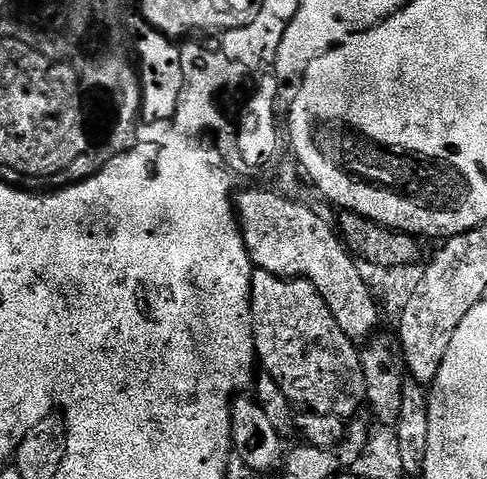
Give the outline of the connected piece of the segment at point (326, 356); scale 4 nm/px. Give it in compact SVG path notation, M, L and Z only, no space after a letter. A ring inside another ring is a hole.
M253 269L251 306L253 344L256 347L256 358L258 359L259 365L262 367L263 373L269 374L273 378L275 384L278 384L278 388L282 390L290 403L303 408L305 411L333 414L343 420L351 419L353 417L351 414L354 413L359 406L363 407L365 405L362 368L360 367L361 351L358 347L356 348L357 343L353 341L353 339L345 336L342 330L338 328L338 324L334 320L330 308L322 300L322 296L318 296L318 292L309 282L307 282L307 280L304 278L279 278L276 274L271 274L265 270Z

